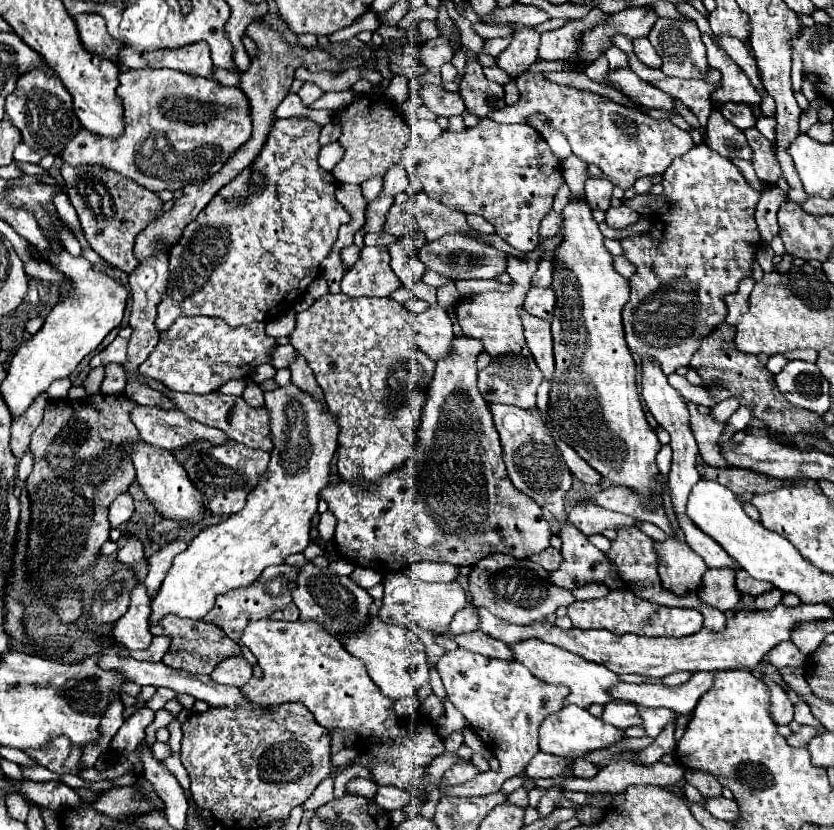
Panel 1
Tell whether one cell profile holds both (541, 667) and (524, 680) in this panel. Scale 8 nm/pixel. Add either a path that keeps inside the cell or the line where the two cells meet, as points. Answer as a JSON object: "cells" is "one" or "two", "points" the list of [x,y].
{"cells":"two","points":[[514,660],[521,663],[528,671],[531,671],[536,679],[550,685],[566,686],[569,693],[564,699],[564,705]]}

